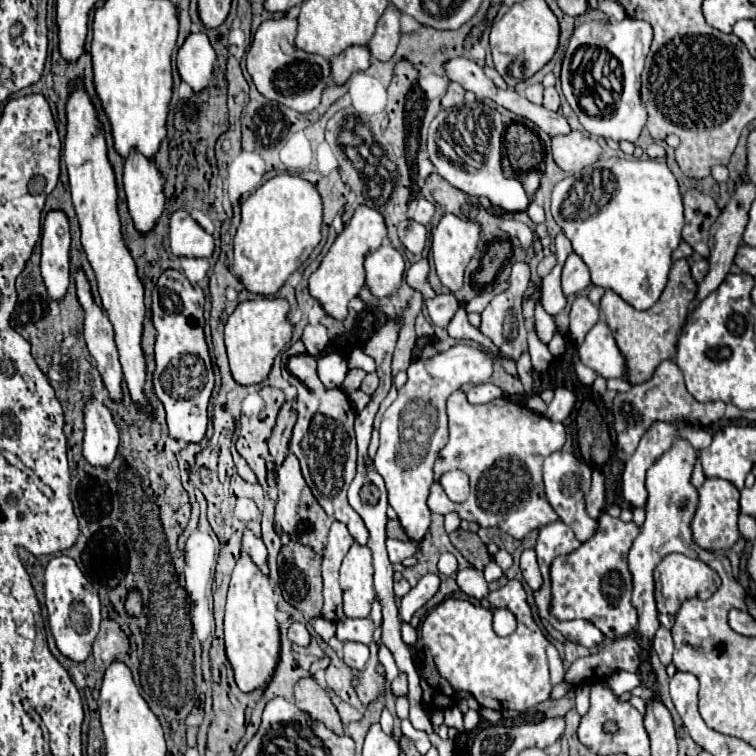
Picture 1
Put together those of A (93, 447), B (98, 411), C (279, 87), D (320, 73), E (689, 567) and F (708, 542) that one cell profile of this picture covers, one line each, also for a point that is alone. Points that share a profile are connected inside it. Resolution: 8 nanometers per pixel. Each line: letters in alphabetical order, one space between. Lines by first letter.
A B
C D
E
F

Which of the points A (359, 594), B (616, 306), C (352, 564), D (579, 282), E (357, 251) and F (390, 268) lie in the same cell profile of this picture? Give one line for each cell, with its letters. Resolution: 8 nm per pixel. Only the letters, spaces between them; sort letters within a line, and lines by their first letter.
A C
B
D
E
F

